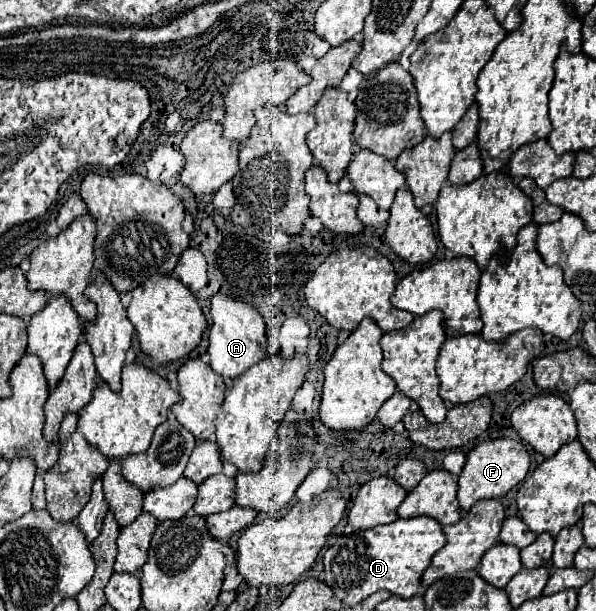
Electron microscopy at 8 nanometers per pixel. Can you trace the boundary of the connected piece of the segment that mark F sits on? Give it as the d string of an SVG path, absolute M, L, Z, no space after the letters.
M512 438L482 440L468 452L466 464L460 472L460 482L458 482L460 508L470 510L482 498L504 496L508 490L512 490L516 484L520 484L526 478L528 468L530 468L530 454L522 442Z

